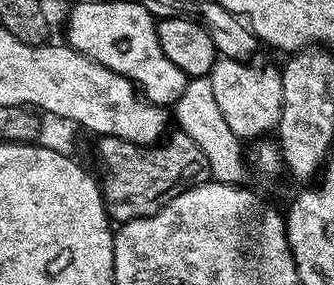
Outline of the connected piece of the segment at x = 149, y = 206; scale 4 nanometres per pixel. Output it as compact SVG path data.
M179 130L169 131L166 139L155 146L126 142L122 138L113 136L102 136L95 142L97 143L96 152L100 155L100 164L104 167L104 180L102 176L104 211L116 222L137 220L158 214L158 210L162 210L171 200L178 198L178 194L199 184L207 184L211 177L210 164L206 160L206 155L192 138Z

